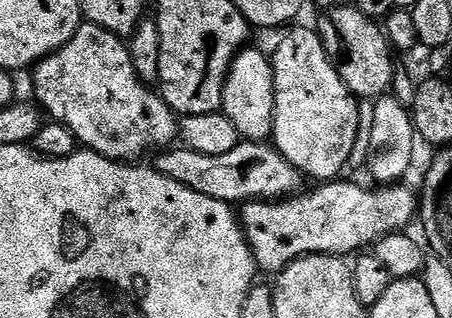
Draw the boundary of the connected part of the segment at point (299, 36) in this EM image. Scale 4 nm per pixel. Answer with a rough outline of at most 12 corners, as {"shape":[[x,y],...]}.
{"shape":[[319,32],[271,54],[274,148],[305,178],[337,180],[361,102]]}

